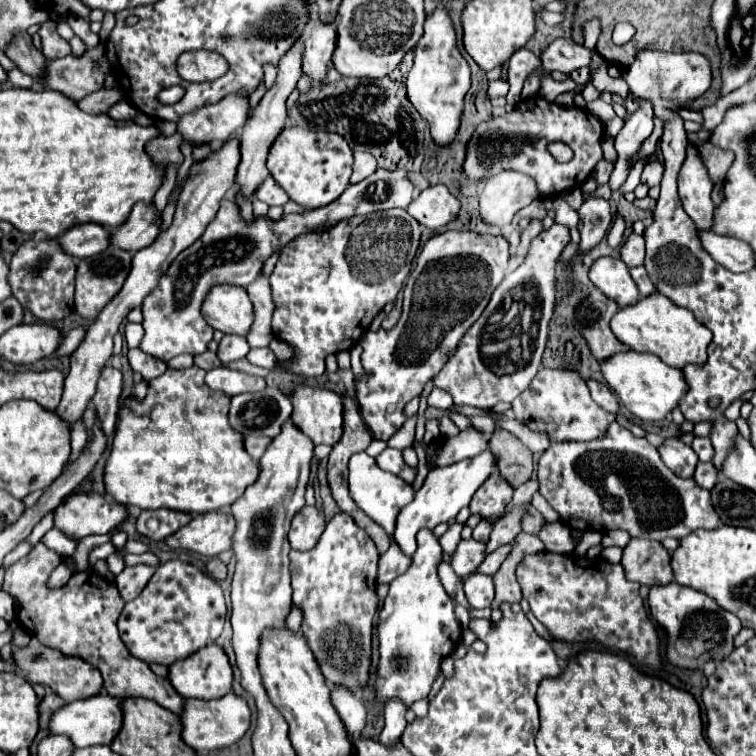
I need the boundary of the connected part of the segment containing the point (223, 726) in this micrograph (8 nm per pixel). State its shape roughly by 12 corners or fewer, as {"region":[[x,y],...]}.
{"region":[[186,699],[182,741],[194,751],[236,743],[250,727],[248,703]]}

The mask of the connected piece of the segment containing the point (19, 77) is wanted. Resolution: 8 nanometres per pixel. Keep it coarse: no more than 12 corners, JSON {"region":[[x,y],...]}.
{"region":[[20,69],[8,73],[8,79],[16,87],[34,87],[34,79]]}

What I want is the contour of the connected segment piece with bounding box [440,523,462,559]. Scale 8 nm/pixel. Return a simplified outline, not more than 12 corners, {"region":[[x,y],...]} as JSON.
{"region":[[450,523],[440,537],[444,553],[450,559],[460,543],[460,523]]}

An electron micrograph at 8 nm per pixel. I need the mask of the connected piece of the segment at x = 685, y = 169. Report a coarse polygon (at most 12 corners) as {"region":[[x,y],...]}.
{"region":[[690,145],[678,175],[684,211],[698,231],[714,225],[712,185]]}

